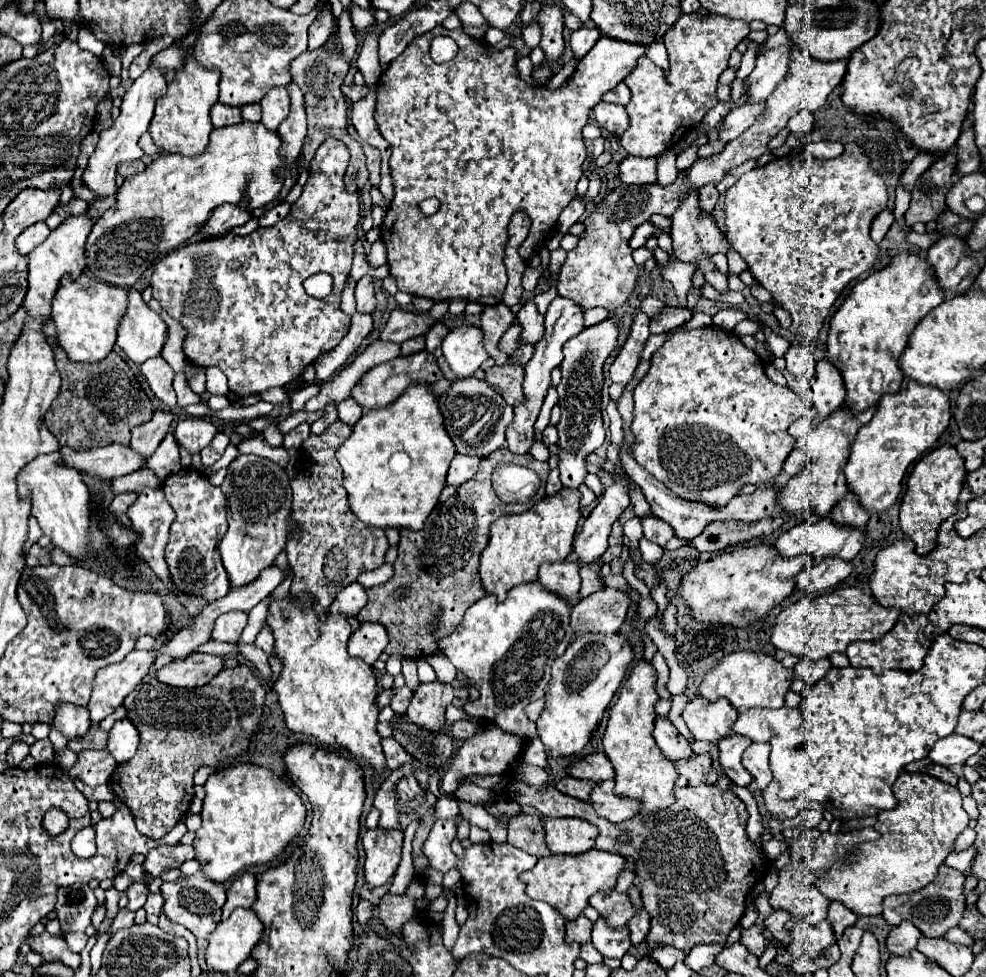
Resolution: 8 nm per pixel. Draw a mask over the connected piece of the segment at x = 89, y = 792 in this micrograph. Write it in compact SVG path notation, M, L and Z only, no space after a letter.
M76 782L76 788L78 788L80 792L84 792L88 800L96 800L96 802L102 802L102 800L114 800L114 798L116 798L116 794L112 792L112 788L110 788L108 784L92 788L92 786L86 786L86 784L80 784L80 782Z

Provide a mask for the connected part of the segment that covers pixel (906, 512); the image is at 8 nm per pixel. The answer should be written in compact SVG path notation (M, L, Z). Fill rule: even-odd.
M954 446L934 448L932 452L922 456L922 460L916 462L906 482L906 492L900 506L900 528L904 534L910 536L910 540L914 540L918 554L928 554L936 546L938 526L942 524L942 520L956 512L956 500L964 484L964 476L964 460Z

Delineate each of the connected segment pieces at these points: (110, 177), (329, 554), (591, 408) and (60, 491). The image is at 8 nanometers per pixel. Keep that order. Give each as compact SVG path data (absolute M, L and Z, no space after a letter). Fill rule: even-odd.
M176 46L164 48L162 52L158 52L152 58L152 66L138 80L134 80L132 86L126 90L126 94L122 98L122 106L120 106L120 116L114 120L112 128L100 132L98 146L96 146L94 154L88 158L88 166L84 168L84 174L80 178L86 188L90 188L92 192L96 192L94 200L110 198L110 196L116 194L116 190L118 190L116 188L116 166L118 164L142 158L144 152L138 146L138 138L148 130L148 124L150 124L152 114L154 114L154 104L166 92L164 70L176 70L176 68L180 68L186 54L188 54L188 50L184 50L184 48L176 48Z
M336 420L334 424L330 424L322 434L310 434L308 440L302 442L302 452L304 452L304 460L296 472L296 478L290 480L290 488L292 488L292 524L296 524L296 536L292 536L292 540L288 540L288 548L284 548L286 556L288 556L288 564L292 566L292 594L300 594L300 592L310 592L316 600L314 608L320 616L324 616L332 604L332 600L336 598L336 594L352 584L360 572L366 570L374 570L378 566L384 564L384 554L388 550L388 540L382 528L368 528L368 524L360 524L360 520L356 520L356 516L352 516L352 512L348 512L348 494L344 492L342 486L342 468L336 460L336 450L342 446L342 442L350 436L350 426L342 420Z
M604 320L596 326L582 330L578 336L568 340L563 347L564 359L560 364L562 382L558 386L558 404L562 410L562 418L558 422L558 470L560 482L566 488L578 488L584 484L588 474L586 456L596 452L604 444L604 428L600 416L600 390L602 390L602 366L604 360L616 346L618 328L616 320Z
M60 452L36 456L16 478L18 496L30 498L32 516L38 520L42 532L52 538L52 544L70 556L80 556L88 550L88 524L90 524L90 490L76 468L60 464Z

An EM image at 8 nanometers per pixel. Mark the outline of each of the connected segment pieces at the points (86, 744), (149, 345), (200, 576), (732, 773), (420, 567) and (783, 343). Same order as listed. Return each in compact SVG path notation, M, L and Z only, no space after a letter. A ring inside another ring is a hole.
M92 722L90 730L84 736L68 742L68 748L74 750L74 752L82 752L82 750L104 750L106 748L106 738L108 738L108 732L100 730L100 726L96 722Z
M128 292L128 310L118 326L118 346L134 362L142 364L148 358L160 356L168 328L160 314L152 312L140 292Z
M180 470L162 484L162 490L176 512L176 520L170 526L170 538L164 554L172 574L172 582L186 594L196 594L198 586L198 596L206 598L208 602L222 598L230 590L230 580L218 554L218 542L228 528L226 496L218 486L212 486L210 480L196 470Z
M740 734L726 736L724 740L718 742L720 764L722 764L724 772L730 776L730 780L738 786L748 786L752 782L750 772L742 766L742 754L750 744L752 742L746 736L740 736Z
M498 448L488 458L480 462L480 468L472 480L468 480L464 486L458 486L456 494L450 496L446 502L438 504L428 520L424 522L424 528L420 532L408 532L408 528L400 530L400 542L398 542L398 558L394 562L394 576L378 584L376 588L368 588L368 604L358 612L358 622L376 622L384 624L388 632L388 656L402 656L402 658L426 658L434 654L436 640L452 634L456 626L460 624L464 612L468 606L478 602L482 596L486 596L480 576L478 576L478 564L480 564L480 552L486 548L488 542L488 528L494 520L512 514L512 512L524 512L530 506L534 506L538 500L546 496L544 486L548 478L550 466L546 462L534 460L530 454L512 454L508 448ZM498 462L514 462L518 466L532 468L540 478L540 488L536 496L528 500L528 504L504 504L498 500L490 476L492 470L498 466ZM410 588L408 596L402 600L396 598L396 590ZM432 618L438 618L438 630L434 634L428 632L426 622Z
M762 326L762 330L764 336L766 336L766 344L768 344L770 352L772 352L776 358L782 358L782 356L786 354L786 350L790 348L790 342L788 342L788 340L784 340L782 336L778 336L778 334L770 332L767 326Z

